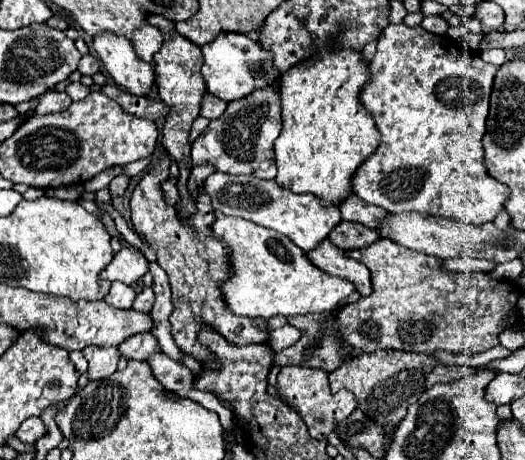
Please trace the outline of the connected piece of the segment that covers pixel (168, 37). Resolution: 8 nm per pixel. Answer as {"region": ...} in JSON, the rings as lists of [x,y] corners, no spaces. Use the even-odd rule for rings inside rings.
{"region":[[[148,16],[146,18],[150,24],[154,24],[156,28],[160,28],[160,32],[164,34],[164,46],[160,48],[158,54],[154,54],[154,72],[156,72],[156,86],[158,86],[158,94],[162,98],[164,104],[168,104],[170,114],[166,116],[166,124],[164,124],[164,138],[162,144],[168,152],[168,156],[172,160],[178,162],[180,168],[180,176],[178,176],[178,192],[180,192],[180,202],[176,204],[176,210],[182,212],[180,220],[186,222],[186,216],[190,216],[196,210],[196,200],[190,196],[188,192],[188,176],[190,176],[190,128],[192,122],[196,120],[196,116],[200,114],[200,104],[202,104],[202,96],[206,94],[206,82],[202,80],[200,68],[202,68],[202,50],[190,42],[184,40],[184,36],[180,36],[174,30],[174,22],[162,18],[162,16]]]}

